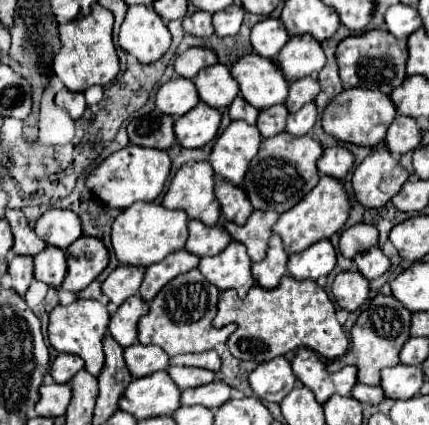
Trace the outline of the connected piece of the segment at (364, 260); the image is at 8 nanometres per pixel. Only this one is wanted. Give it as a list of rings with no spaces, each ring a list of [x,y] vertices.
[[[372,247],[370,251],[360,253],[354,261],[356,261],[358,271],[360,271],[368,281],[384,275],[384,273],[390,269],[390,259],[382,253],[380,247]]]

